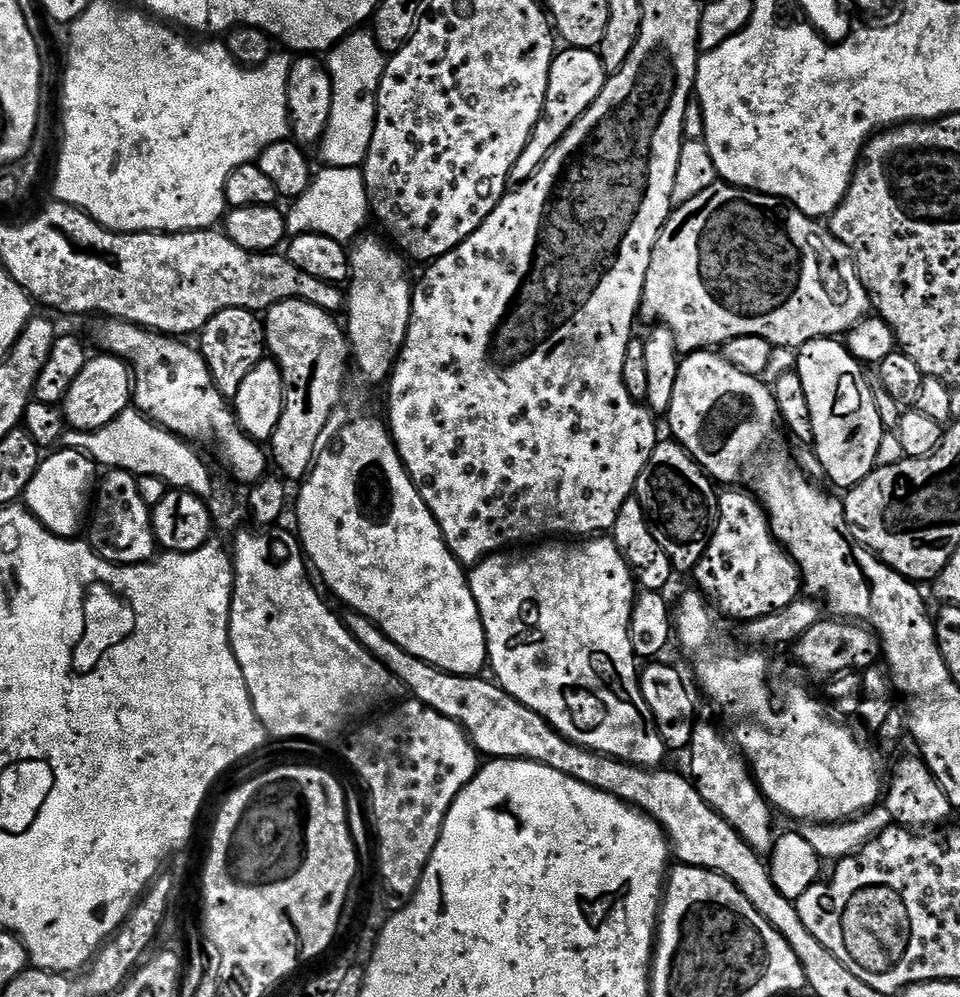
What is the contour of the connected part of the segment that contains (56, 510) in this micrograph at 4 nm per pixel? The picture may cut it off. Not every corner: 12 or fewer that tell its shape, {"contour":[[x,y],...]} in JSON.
{"contour":[[61,447],[41,459],[22,500],[72,538],[89,515],[98,468]]}

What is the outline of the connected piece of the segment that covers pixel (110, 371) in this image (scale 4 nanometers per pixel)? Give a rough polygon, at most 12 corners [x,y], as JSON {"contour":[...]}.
{"contour":[[93,355],[66,394],[64,423],[93,432],[129,411],[132,370]]}

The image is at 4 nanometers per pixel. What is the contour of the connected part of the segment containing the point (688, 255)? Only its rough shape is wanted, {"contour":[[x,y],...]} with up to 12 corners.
{"contour":[[717,182],[669,214],[639,315],[681,353],[798,350],[870,312],[856,258]]}

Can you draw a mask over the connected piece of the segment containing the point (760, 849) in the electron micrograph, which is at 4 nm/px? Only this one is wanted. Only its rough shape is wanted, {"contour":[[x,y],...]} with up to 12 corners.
{"contour":[[712,724],[686,755],[698,794],[764,858],[774,809]]}

